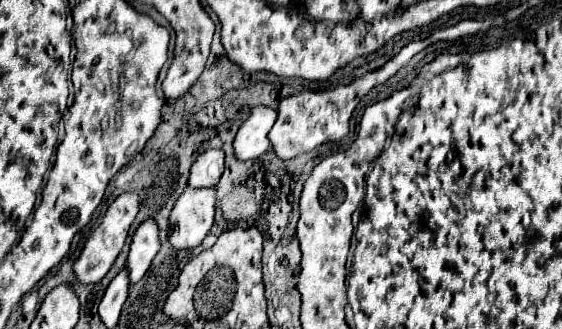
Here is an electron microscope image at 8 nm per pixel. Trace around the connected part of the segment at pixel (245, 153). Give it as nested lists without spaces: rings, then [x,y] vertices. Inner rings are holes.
[[[255,107],[249,115],[249,119],[239,127],[235,139],[233,139],[233,151],[237,161],[251,161],[261,157],[267,147],[269,139],[267,133],[273,127],[277,119],[277,111],[269,107]]]

